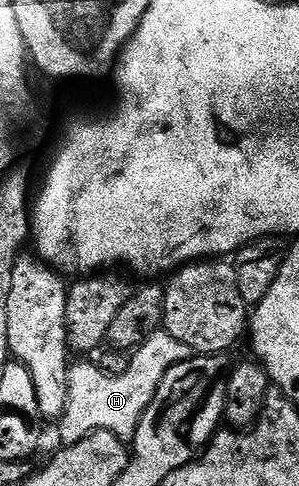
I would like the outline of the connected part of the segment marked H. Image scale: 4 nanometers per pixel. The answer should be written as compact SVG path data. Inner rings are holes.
M160 329L135 349L124 375L109 376L93 361L74 362L70 366L66 413L59 420L62 442L68 446L77 444L94 431L107 431L124 441L132 440L140 417L159 392L165 373L174 364L190 358L192 353L188 346L181 345L171 334Z

